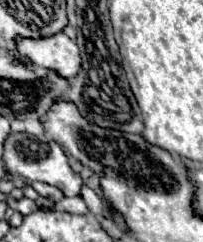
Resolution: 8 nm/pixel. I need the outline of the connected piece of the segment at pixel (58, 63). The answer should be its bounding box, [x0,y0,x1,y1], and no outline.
[17,32,81,78]

